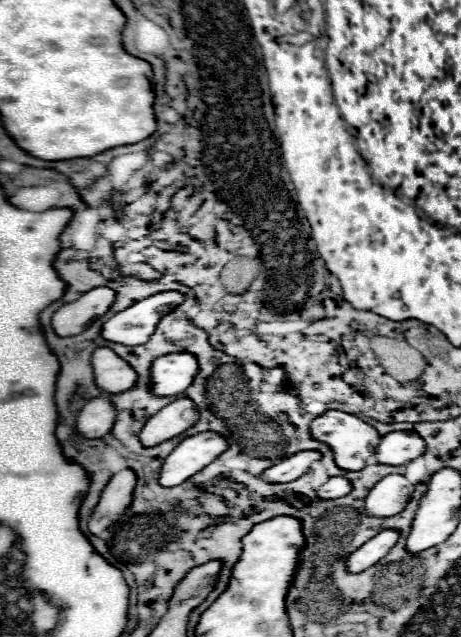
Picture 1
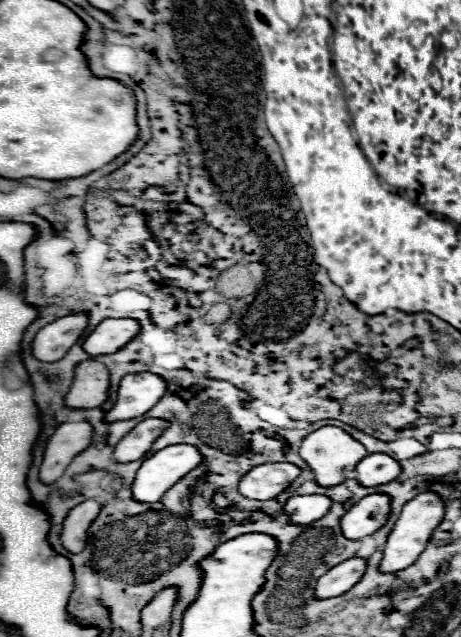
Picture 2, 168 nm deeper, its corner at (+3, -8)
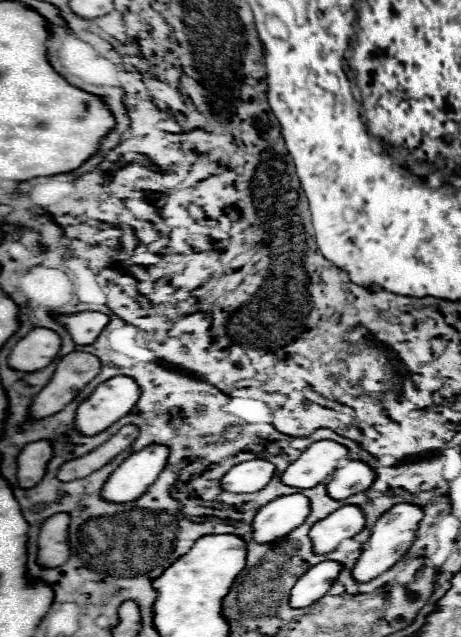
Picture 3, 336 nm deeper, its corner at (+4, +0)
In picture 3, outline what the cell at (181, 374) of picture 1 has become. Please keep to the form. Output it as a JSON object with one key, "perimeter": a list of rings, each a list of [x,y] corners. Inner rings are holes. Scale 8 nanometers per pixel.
{"perimeter":[[[113,376],[97,386],[89,400],[77,408],[75,426],[83,434],[99,434],[127,416],[141,396],[141,386],[131,376]]]}

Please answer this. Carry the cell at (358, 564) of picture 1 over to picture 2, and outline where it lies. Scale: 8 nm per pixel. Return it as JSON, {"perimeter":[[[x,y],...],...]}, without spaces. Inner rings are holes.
{"perimeter":[[[350,558],[334,568],[330,568],[324,576],[318,578],[314,596],[316,598],[334,598],[344,592],[348,592],[364,574],[366,570],[366,560],[362,558]]]}

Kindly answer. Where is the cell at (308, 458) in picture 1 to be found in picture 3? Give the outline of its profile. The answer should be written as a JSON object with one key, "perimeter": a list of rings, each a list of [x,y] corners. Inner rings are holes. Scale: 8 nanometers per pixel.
{"perimeter":[[[257,458],[251,462],[241,462],[237,466],[233,466],[221,480],[223,490],[227,492],[259,492],[263,490],[269,480],[275,474],[275,464],[265,460],[265,458]]]}

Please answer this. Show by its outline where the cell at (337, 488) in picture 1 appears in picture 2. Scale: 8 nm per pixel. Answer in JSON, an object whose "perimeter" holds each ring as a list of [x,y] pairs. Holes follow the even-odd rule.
{"perimeter":[[[320,494],[314,496],[292,496],[284,504],[284,512],[288,514],[290,524],[296,526],[308,526],[316,520],[320,520],[330,510],[332,500]]]}

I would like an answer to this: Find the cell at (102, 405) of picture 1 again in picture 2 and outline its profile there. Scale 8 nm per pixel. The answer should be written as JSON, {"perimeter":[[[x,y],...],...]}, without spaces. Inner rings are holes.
{"perimeter":[[[84,420],[80,422],[64,422],[56,428],[56,432],[48,438],[44,460],[40,466],[40,482],[52,484],[56,482],[72,458],[80,454],[92,442],[92,426]]]}

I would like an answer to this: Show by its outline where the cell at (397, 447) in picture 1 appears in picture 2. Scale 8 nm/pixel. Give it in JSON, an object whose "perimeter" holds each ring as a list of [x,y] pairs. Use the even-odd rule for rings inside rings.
{"perimeter":[[[370,454],[358,462],[354,478],[360,486],[370,488],[370,486],[388,484],[396,480],[398,474],[400,474],[400,464],[394,458],[386,454]]]}

